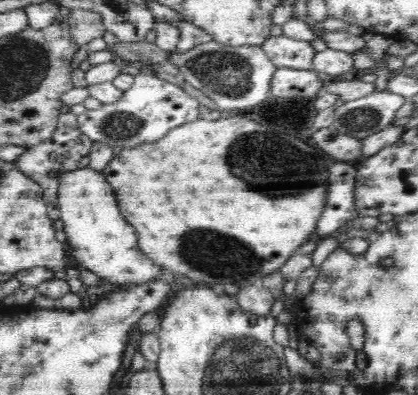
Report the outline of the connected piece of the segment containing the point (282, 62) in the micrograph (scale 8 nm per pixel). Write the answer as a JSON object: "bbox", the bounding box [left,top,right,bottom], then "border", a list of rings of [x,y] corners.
{"bbox":[261,34,316,69],"border":[[[284,34],[267,38],[261,47],[276,68],[311,69],[316,54],[311,42],[296,40]]]}

